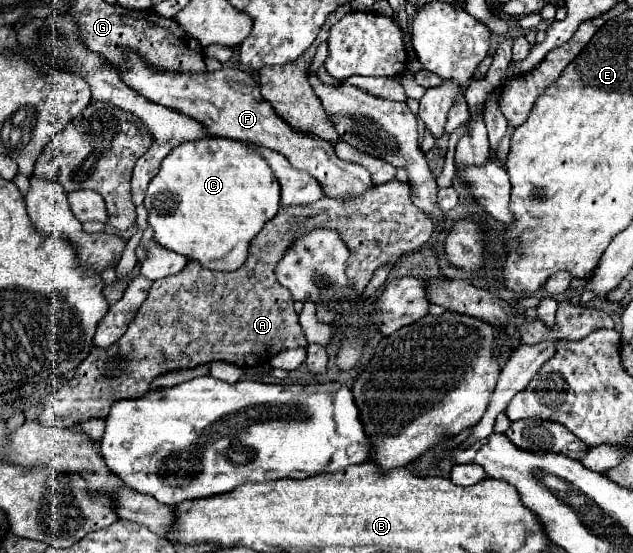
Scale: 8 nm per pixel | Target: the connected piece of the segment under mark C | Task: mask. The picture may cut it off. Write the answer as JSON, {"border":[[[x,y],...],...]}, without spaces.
{"border":[[[204,137],[202,141],[176,145],[168,157],[162,159],[158,175],[148,185],[144,203],[148,209],[148,223],[154,229],[154,239],[162,247],[196,259],[206,269],[234,271],[244,265],[252,237],[256,237],[264,223],[278,213],[280,185],[266,159],[242,141]]]}

